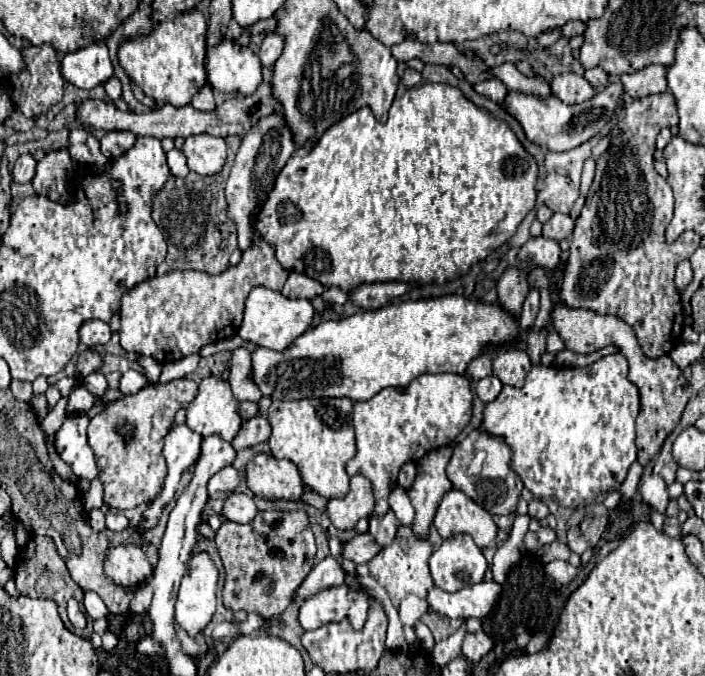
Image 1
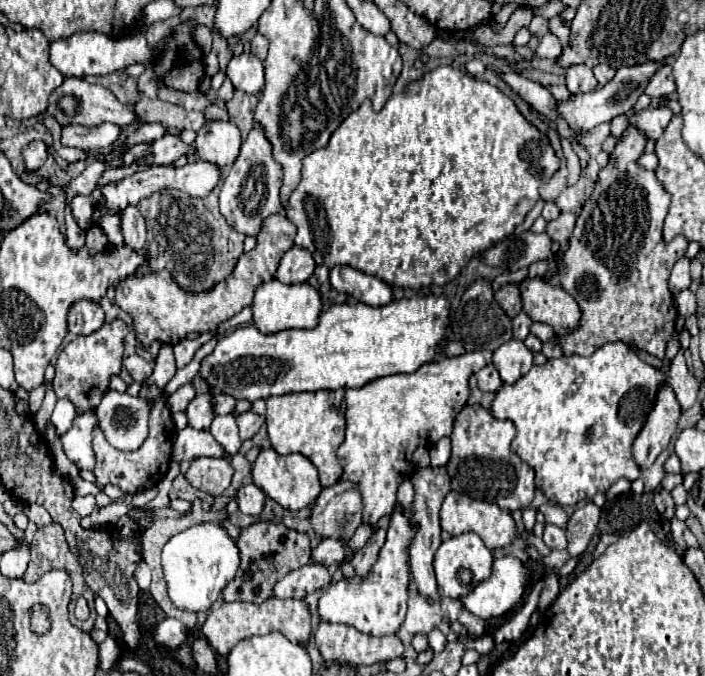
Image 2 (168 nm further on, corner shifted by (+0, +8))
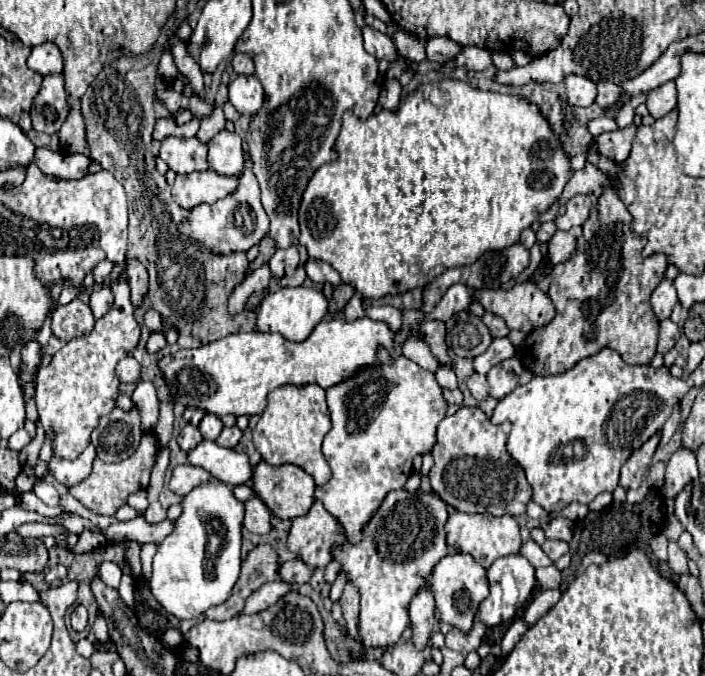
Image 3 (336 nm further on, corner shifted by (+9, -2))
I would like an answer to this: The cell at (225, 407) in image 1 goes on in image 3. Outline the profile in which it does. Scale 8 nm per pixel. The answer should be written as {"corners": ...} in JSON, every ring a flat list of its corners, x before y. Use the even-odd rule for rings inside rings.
{"corners":[[186,423,186,425,180,429,180,433,178,433,178,445,180,445,180,449,184,449,184,451,194,449,200,441,202,441,202,435,200,435,200,429,198,429,196,425]]}

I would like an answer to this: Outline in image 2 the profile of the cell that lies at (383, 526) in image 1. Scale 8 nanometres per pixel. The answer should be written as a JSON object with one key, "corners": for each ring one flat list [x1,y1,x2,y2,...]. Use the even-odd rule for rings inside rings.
{"corners":[[379,529,379,531,375,531,371,535,371,539,367,541,367,545,353,555,351,565,355,567,355,575,365,577,369,573,369,569,375,563,375,557,379,555,379,549,383,547,383,541,385,541,385,529]]}

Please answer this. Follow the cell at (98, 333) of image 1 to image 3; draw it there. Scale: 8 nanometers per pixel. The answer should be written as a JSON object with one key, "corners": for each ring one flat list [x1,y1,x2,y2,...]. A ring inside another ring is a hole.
{"corners":[[74,299,72,303,58,307,52,313,52,333,60,341,70,341,88,335,92,327,94,327,94,315,90,307,84,305,80,299]]}

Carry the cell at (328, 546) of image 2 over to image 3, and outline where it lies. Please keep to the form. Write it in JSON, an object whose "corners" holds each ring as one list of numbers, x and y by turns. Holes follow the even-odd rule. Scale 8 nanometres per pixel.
{"corners":[[292,559,292,561,286,561,282,563,280,567,280,577,288,583,296,583,296,585,304,585,310,581,314,573,314,567,306,567,306,563,302,563,302,559]]}

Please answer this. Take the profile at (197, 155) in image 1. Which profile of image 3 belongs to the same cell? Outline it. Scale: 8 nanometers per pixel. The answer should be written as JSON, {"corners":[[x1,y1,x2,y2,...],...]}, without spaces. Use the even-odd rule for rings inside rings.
{"corners":[[220,131,208,143,208,163,218,175,238,175,244,165,242,139,236,133]]}

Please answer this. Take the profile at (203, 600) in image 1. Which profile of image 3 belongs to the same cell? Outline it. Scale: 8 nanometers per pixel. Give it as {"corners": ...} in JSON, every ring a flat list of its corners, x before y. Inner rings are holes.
{"corners":[[210,481,208,485,196,487,190,491,182,501,182,515,176,519,176,529,158,545,158,551,154,555,154,573,150,579,150,587,158,603,178,619,198,619,206,613,208,607,220,605,228,599,238,575,240,575,240,529,242,529,242,517,244,507,240,501,234,499,232,487,220,481]]}

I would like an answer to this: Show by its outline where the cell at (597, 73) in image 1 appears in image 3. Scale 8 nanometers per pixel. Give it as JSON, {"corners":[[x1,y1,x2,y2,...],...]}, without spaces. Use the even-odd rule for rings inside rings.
{"corners":[[598,81,596,87,598,87,596,103,598,103,602,109,618,101,618,97,620,97,620,89,618,89,618,85,614,85,614,83,610,83,610,81]]}

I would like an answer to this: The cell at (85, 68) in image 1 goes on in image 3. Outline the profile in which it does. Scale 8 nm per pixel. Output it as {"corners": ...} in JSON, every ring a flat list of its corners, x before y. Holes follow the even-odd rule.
{"corners":[[42,43,38,47,32,47,32,53,28,57,28,67,46,77,46,75,62,73,64,59,54,43]]}

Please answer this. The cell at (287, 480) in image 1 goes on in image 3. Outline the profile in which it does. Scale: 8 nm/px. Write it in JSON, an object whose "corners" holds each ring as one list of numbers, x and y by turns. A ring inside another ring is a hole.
{"corners":[[260,461,254,467,254,475,252,475,252,489,256,491,256,495,266,503,266,507,270,507,270,513,280,517,282,521,286,519,296,519,300,515,306,515,306,511,310,511,312,503,314,503,314,479,300,469,298,465,268,465,266,461]]}

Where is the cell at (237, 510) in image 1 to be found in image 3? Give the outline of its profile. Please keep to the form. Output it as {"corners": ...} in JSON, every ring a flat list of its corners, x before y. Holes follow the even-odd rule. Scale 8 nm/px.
{"corners":[[250,497,248,501,244,501,244,527,256,535,264,535,272,529,270,511,262,499]]}

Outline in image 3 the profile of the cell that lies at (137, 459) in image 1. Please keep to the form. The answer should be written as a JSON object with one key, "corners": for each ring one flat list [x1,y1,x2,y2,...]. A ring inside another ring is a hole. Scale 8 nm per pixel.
{"corners":[[146,431,142,435,142,441,140,441,140,447,136,449,136,453,132,457,128,457,126,461,120,461,120,463,104,463,102,459,94,459,94,467,92,467,92,473,88,479,84,479,82,483,74,485,70,489,70,493,90,511,94,513,100,513,100,515,114,515,118,507,122,507,126,503,126,497,130,493,136,493,140,489,146,489,148,487,148,481,150,481,150,471,154,467,154,461,156,461,156,455,158,455,158,439,156,439,156,433,154,431]]}

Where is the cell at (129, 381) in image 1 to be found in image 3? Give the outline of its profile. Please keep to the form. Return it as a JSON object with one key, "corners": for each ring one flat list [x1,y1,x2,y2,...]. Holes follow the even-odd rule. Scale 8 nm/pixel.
{"corners":[[124,357,118,365,116,365,116,375,120,381,138,381,140,379,140,365,134,357]]}

